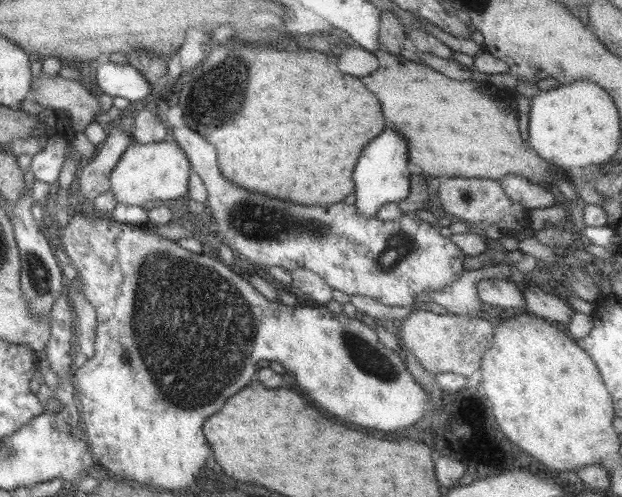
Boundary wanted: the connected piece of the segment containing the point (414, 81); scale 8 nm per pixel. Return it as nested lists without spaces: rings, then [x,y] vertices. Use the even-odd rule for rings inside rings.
[[[382,48],[373,52],[376,57],[377,70],[369,76],[363,76],[363,86],[373,92],[379,100],[383,118],[387,124],[397,130],[407,142],[408,162],[416,164],[425,176],[444,179],[446,177],[479,177],[499,180],[508,174],[518,174],[532,183],[550,189],[555,185],[551,179],[551,173],[557,174],[568,181],[571,177],[570,170],[559,166],[551,166],[545,160],[541,160],[527,144],[521,142],[517,132],[517,94],[513,90],[500,89],[490,82],[477,82],[469,80],[456,80],[447,78],[425,66],[405,60],[400,54],[389,54]]]

